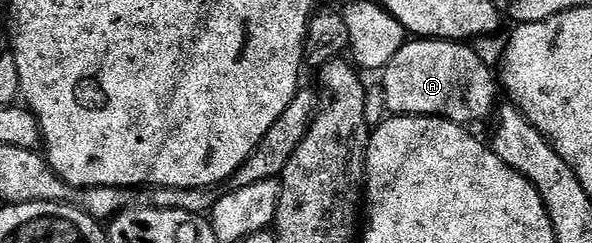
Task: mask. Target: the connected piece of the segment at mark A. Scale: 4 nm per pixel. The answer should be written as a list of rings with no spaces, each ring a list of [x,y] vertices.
[[[409,39],[382,69],[383,76],[386,106],[392,116],[439,116],[472,126],[475,120],[491,117],[498,104],[498,80],[493,69],[464,42]]]

